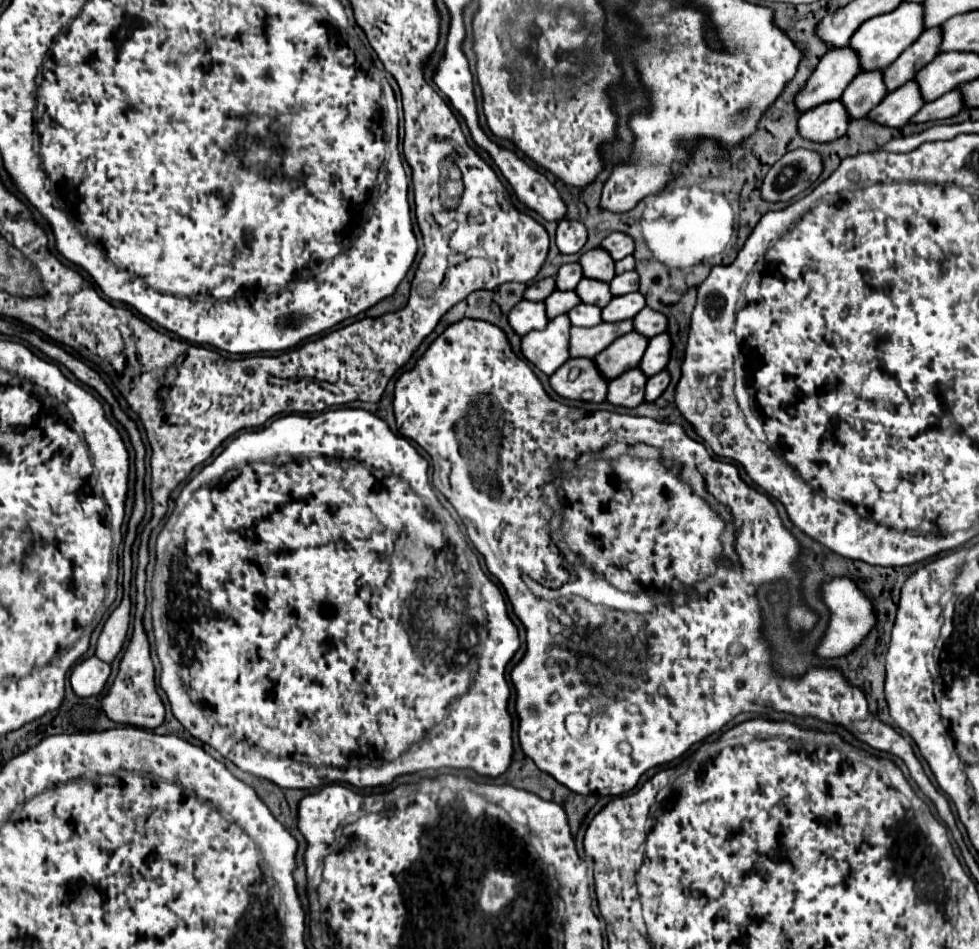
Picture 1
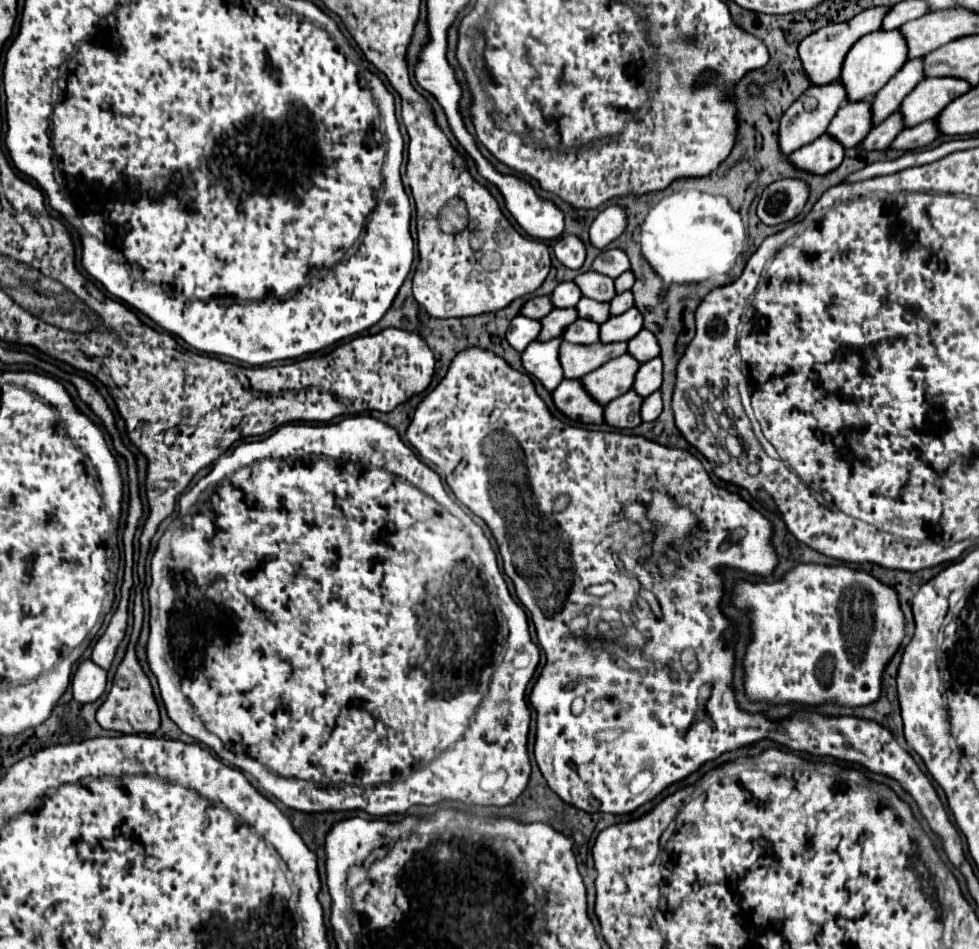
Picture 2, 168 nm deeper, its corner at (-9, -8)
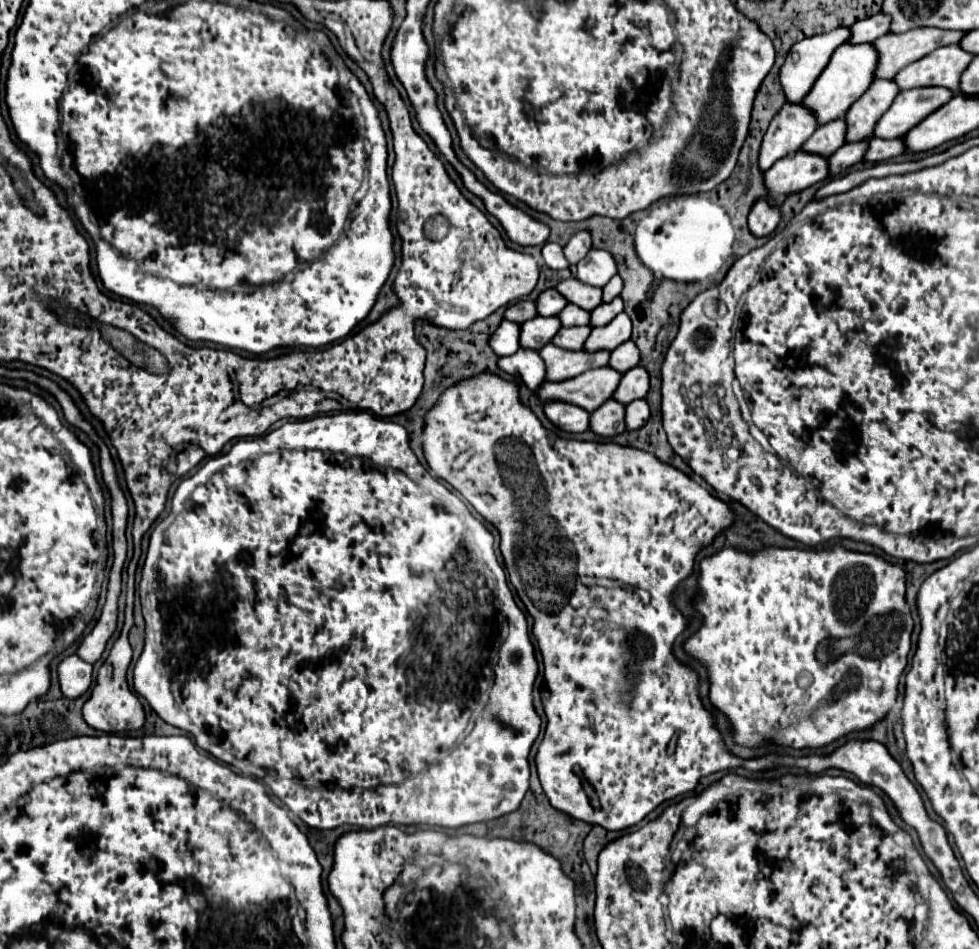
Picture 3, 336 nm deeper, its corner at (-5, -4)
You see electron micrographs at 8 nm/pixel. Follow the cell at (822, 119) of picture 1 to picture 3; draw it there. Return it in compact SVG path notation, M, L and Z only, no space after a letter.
M799 149L799 151L793 153L793 155L781 157L771 169L765 171L765 185L767 185L767 189L769 189L767 197L769 197L773 203L777 203L779 197L785 197L785 195L789 195L789 193L801 191L801 189L805 189L805 187L811 187L811 185L827 179L827 177L829 177L829 161L827 161L827 157L821 157L821 155L817 155L817 153L805 153L803 149Z

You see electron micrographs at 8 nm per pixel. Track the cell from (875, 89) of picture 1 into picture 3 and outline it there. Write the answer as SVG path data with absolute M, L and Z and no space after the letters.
M843 117L829 121L825 125L819 125L817 131L803 143L803 151L829 157L841 145L845 145L845 119Z

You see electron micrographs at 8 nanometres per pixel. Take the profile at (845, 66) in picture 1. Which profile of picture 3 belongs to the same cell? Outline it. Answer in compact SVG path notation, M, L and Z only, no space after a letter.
M785 103L773 117L761 145L759 167L767 171L777 159L795 153L803 147L803 141L819 127L817 117L803 103Z

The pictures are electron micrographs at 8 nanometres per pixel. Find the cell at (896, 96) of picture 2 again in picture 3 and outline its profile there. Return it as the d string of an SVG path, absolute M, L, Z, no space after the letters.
M875 79L871 87L851 105L847 111L847 141L863 141L873 135L873 129L881 115L891 107L897 97L897 85L893 79Z

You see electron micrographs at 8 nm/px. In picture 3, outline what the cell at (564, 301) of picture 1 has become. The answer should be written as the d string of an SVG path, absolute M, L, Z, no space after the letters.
M537 315L521 325L521 347L541 349L541 345L547 345L559 329L561 329L559 317Z

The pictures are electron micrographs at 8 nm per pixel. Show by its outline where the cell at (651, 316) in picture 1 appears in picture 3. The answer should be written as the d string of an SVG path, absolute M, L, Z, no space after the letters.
M629 339L629 341L621 343L621 345L611 353L609 365L611 365L613 369L617 369L619 373L625 373L625 371L633 369L639 361L641 361L641 357L639 357L639 353L637 353L637 345L633 345L633 341Z

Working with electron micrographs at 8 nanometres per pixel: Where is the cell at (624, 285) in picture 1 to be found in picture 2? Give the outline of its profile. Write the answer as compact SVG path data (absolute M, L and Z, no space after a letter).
M631 291L615 295L613 301L609 301L609 313L611 313L611 317L621 315L621 313L625 313L631 307L633 307L633 293Z

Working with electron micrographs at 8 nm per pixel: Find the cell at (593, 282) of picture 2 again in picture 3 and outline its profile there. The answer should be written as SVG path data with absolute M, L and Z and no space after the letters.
M575 277L571 279L565 279L557 285L557 291L569 301L569 303L575 303L583 309L589 309L593 311L597 305L601 305L603 301L603 291L593 287L593 285L583 285L581 281L577 281Z

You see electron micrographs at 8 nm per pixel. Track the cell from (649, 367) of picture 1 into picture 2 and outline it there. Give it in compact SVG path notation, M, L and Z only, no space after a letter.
M653 359L653 361L647 361L645 365L639 367L639 371L635 373L635 381L633 381L633 391L639 395L639 397L649 397L653 391L657 391L661 387L661 359Z

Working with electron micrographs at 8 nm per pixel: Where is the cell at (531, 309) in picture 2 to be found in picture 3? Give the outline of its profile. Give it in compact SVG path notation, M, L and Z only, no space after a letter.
M529 299L517 301L515 305L511 305L511 307L505 311L505 319L515 321L515 323L525 323L525 321L533 319L535 315L537 315L535 301L529 301Z

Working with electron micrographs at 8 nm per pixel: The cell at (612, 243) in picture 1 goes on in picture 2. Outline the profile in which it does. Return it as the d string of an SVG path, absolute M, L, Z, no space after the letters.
M607 249L593 261L593 271L617 279L621 273L629 271L629 259L621 249Z

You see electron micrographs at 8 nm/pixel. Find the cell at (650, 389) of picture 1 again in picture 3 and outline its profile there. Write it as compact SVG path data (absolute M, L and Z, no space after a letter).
M637 399L627 405L627 415L625 415L627 429L643 427L645 421L649 421L649 417L651 417L651 411L649 411L649 403L645 399Z

